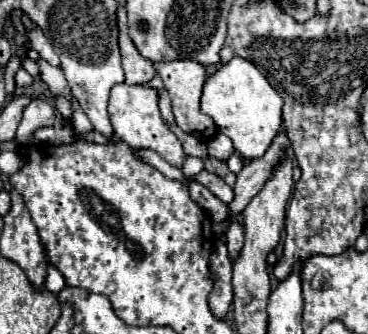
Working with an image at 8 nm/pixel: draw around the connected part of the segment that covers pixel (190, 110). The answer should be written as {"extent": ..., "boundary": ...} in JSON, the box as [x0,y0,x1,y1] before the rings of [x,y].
{"extent":[155,59,217,143],"boundary":[[[177,59],[177,61],[169,61],[169,63],[155,63],[155,71],[159,73],[159,77],[163,79],[165,89],[169,91],[169,97],[173,101],[173,115],[175,115],[175,121],[177,121],[179,129],[183,133],[187,133],[187,135],[197,137],[203,143],[209,141],[209,139],[213,139],[217,135],[217,127],[211,121],[211,117],[207,117],[199,109],[201,91],[203,91],[205,79],[207,79],[205,67],[199,65],[197,61],[191,61],[191,59]]]}

